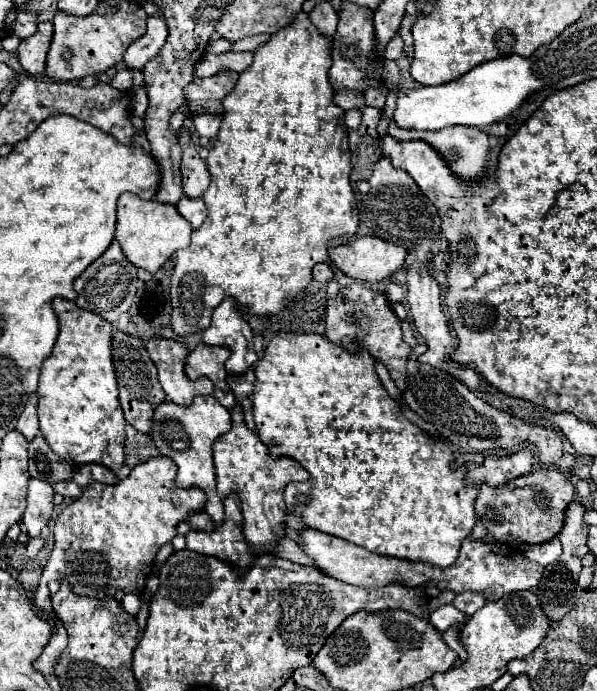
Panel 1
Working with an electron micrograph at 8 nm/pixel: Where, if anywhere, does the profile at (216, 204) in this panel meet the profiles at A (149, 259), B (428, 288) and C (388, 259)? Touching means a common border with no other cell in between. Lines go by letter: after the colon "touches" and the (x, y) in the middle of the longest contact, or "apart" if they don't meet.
A: touches (185, 247)
B: touches (356, 203)
C: touches (336, 246)

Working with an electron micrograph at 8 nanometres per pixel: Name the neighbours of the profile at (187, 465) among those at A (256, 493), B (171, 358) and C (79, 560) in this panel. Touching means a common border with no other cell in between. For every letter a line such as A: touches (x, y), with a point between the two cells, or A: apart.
A: touches (213, 459)
B: touches (191, 401)
C: touches (188, 486)

